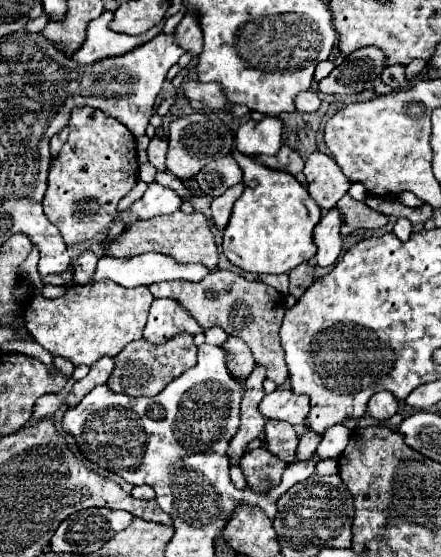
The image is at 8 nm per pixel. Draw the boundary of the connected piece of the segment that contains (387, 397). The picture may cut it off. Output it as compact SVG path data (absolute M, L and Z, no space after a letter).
M378 392L368 402L368 414L376 420L388 420L396 414L398 400L392 392Z

